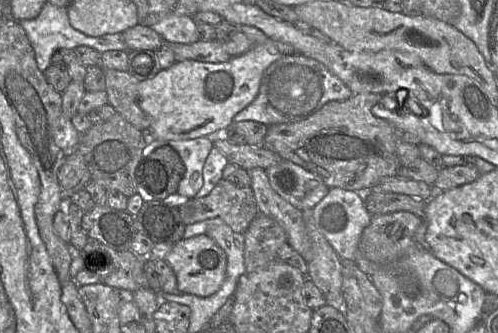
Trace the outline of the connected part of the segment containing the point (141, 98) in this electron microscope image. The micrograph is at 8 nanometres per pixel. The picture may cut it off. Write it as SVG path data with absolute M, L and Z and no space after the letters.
M241 25L239 31L255 43L255 46L248 52L222 63L196 60L177 61L170 68L160 70L153 78L139 82L138 103L151 119L151 126L147 132L150 137L167 141L207 137L218 130L226 130L232 125L233 117L256 98L263 73L283 54L277 49L275 41L269 39L258 28Z

